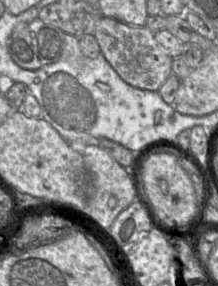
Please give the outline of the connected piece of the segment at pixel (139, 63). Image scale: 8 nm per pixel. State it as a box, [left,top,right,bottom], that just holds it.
[94,17,172,91]

